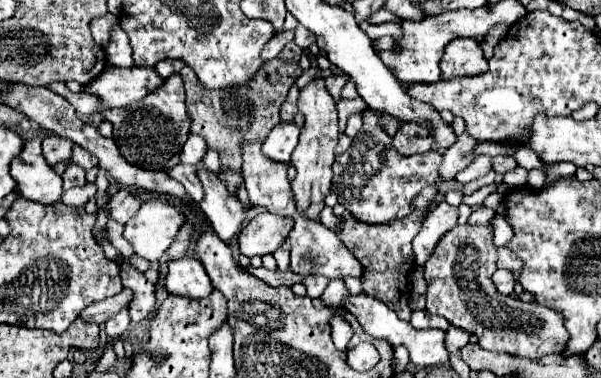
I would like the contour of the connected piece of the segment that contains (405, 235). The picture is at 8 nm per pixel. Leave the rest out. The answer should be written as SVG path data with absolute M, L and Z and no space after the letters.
M425 187L419 193L419 197L415 199L415 211L409 217L397 219L397 221L387 223L387 225L365 225L365 223L359 223L355 219L339 221L333 215L331 207L325 207L319 215L321 223L329 229L341 225L341 239L343 239L345 247L349 251L353 251L353 255L365 267L365 275L363 275L365 293L373 295L375 299L389 305L399 315L399 319L403 319L403 321L409 321L409 315L411 315L411 309L409 309L409 281L407 281L407 275L409 275L411 267L415 265L411 241L421 229L421 213L427 209L427 205L431 203L431 199L435 195L437 195L437 187Z

